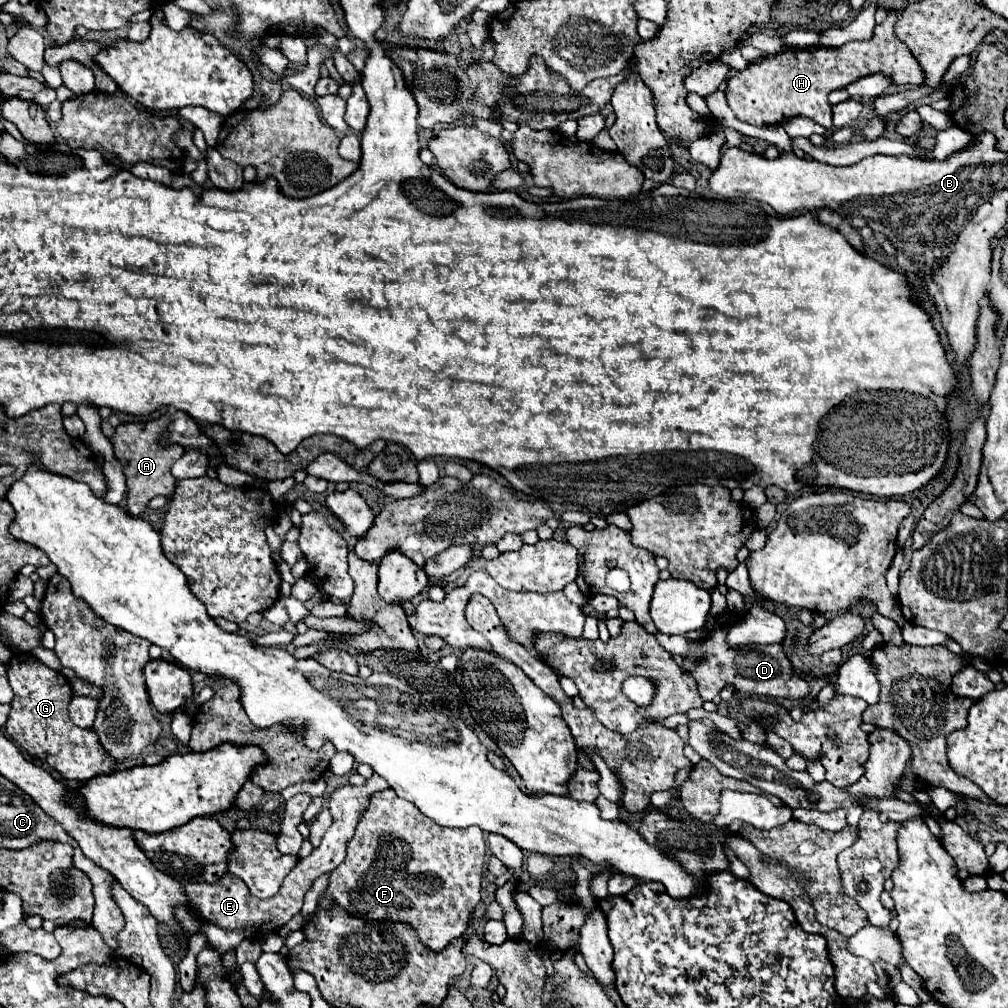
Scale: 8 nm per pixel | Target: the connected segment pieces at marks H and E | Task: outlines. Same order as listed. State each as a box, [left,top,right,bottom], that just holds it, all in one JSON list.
[[727,9,925,129],[183,775,389,939]]

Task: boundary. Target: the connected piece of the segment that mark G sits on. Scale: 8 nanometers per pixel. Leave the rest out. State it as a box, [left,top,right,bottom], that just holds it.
[5,653,117,781]

